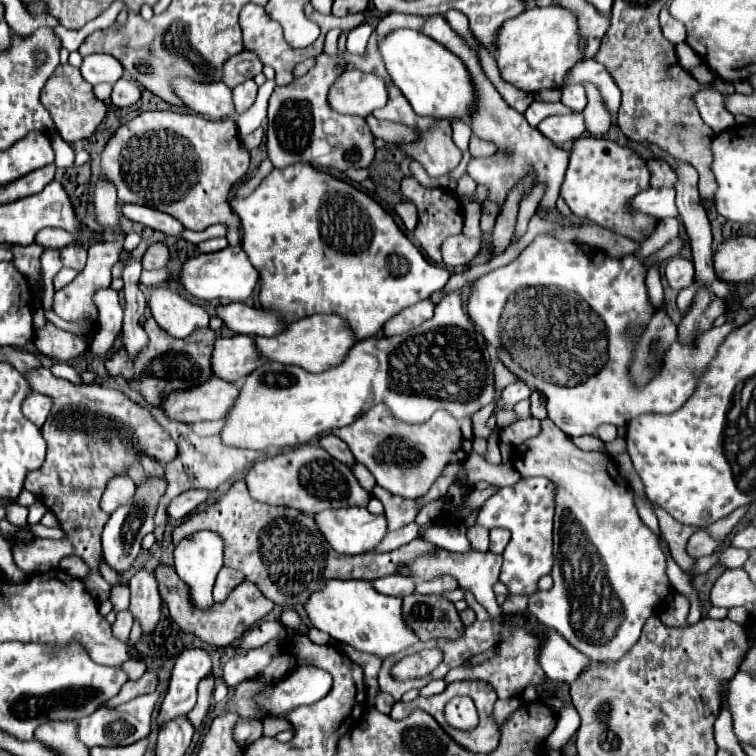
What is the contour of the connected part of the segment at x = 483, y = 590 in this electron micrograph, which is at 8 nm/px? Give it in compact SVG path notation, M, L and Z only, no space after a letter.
M437 548L435 552L429 552L421 558L415 558L411 562L411 572L415 578L419 580L427 580L427 578L435 578L439 574L451 574L457 578L461 588L467 588L475 594L477 602L487 610L487 614L491 618L497 618L497 614L503 614L501 606L495 602L495 594L493 594L493 584L499 580L499 568L501 568L503 558L493 554L493 552L477 552L477 550L469 550L465 554L459 552L449 552L445 548Z

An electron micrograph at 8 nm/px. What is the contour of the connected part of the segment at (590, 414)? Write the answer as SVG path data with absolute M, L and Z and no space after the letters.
M551 234L537 236L517 260L477 278L467 300L467 314L483 334L485 342L495 346L497 358L503 362L503 366L531 388L545 394L549 418L569 436L595 434L595 430L605 422L627 426L627 422L631 422L637 414L669 414L681 408L685 400L695 392L697 374L711 362L713 354L723 342L721 338L725 338L725 334L735 328L731 322L725 322L721 328L701 332L701 336L689 344L675 340L663 356L661 374L647 386L635 388L629 380L629 362L639 336L629 342L623 338L623 330L627 330L631 324L641 324L641 328L645 328L653 316L645 288L643 260L633 254L617 260L595 246L561 242Z

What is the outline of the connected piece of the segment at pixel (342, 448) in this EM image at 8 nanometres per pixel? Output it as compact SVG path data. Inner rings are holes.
M325 434L319 438L319 446L325 448L333 458L337 458L339 462L351 466L355 462L349 446L345 446L345 442L341 442L341 438L337 438L335 434Z

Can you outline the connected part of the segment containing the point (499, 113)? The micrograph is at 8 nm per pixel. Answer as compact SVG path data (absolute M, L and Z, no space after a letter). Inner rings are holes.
M433 16L427 20L427 24L423 26L423 32L427 36L431 36L433 40L437 40L439 44L443 44L445 48L449 48L453 54L457 54L465 66L469 68L471 76L473 76L473 82L477 86L477 94L479 94L479 102L477 102L477 114L473 114L473 120L469 122L471 130L475 136L479 136L481 140L487 140L487 142L493 142L497 146L497 154L493 156L487 156L487 158L471 158L469 164L467 164L467 172L469 176L477 182L477 184L483 184L487 186L487 200L503 206L505 200L507 200L507 194L521 182L525 180L531 172L535 174L533 178L533 184L529 188L525 188L523 192L523 198L537 186L537 184L543 184L545 186L545 194L539 202L539 208L537 212L545 214L545 212L551 212L555 208L555 202L559 198L559 190L561 190L561 184L563 184L563 178L565 178L565 170L567 170L567 162L569 162L569 152L565 148L559 148L555 146L551 140L547 140L537 128L531 128L525 120L523 114L519 114L517 110L513 110L511 106L507 106L507 102L499 96L499 92L493 88L493 84L485 78L483 70L479 68L479 62L477 62L477 56L475 52L449 28L447 20L443 16Z

